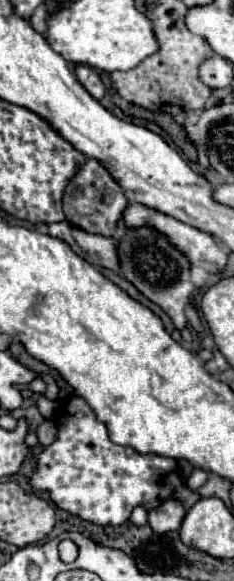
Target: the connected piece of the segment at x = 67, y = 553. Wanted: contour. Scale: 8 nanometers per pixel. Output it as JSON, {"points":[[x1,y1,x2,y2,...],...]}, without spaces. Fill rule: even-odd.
{"points":[[69,539,61,541,59,543,59,555,61,555,61,559,65,563,73,563,77,559,77,545,73,541,69,541]]}

